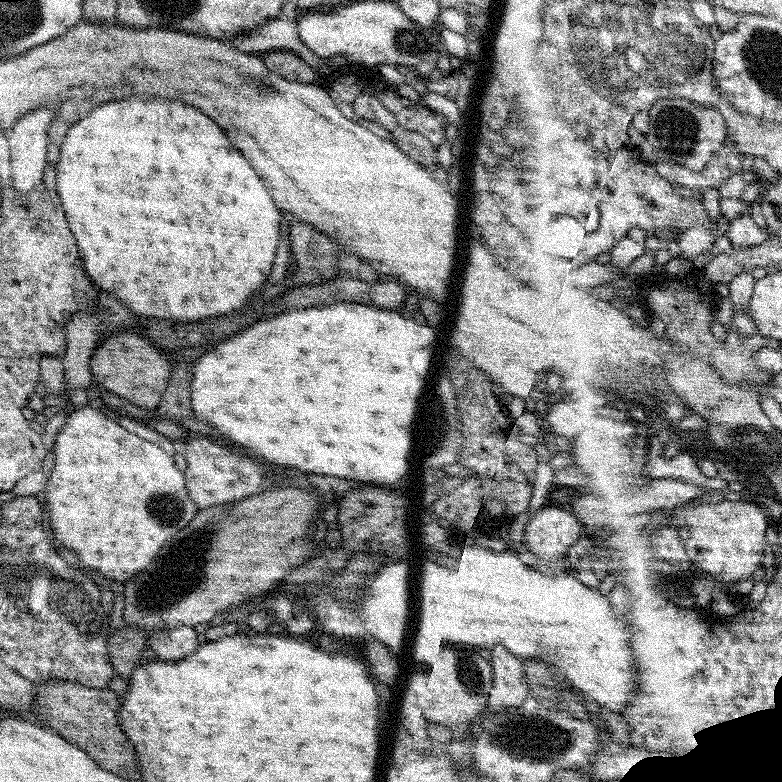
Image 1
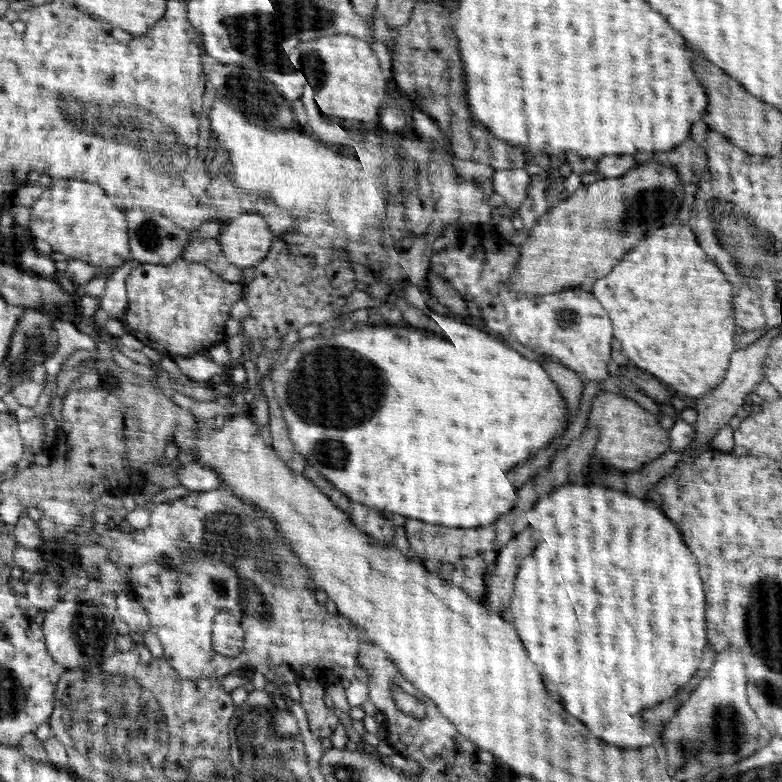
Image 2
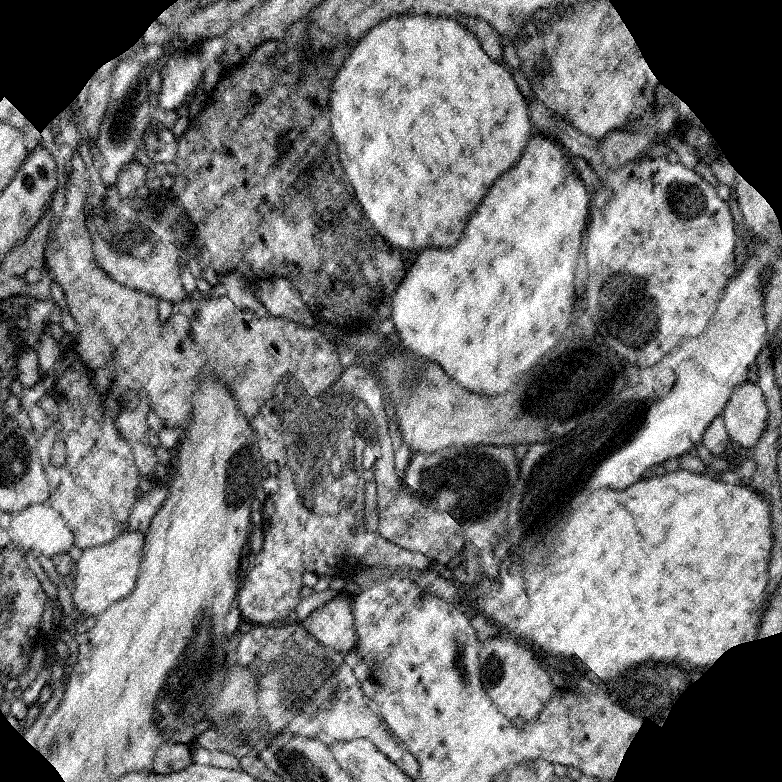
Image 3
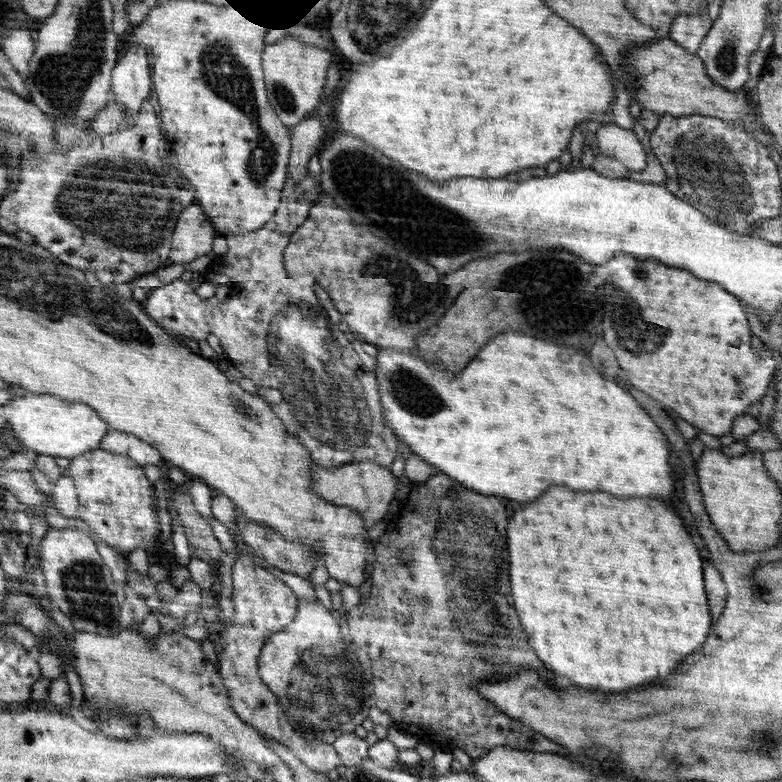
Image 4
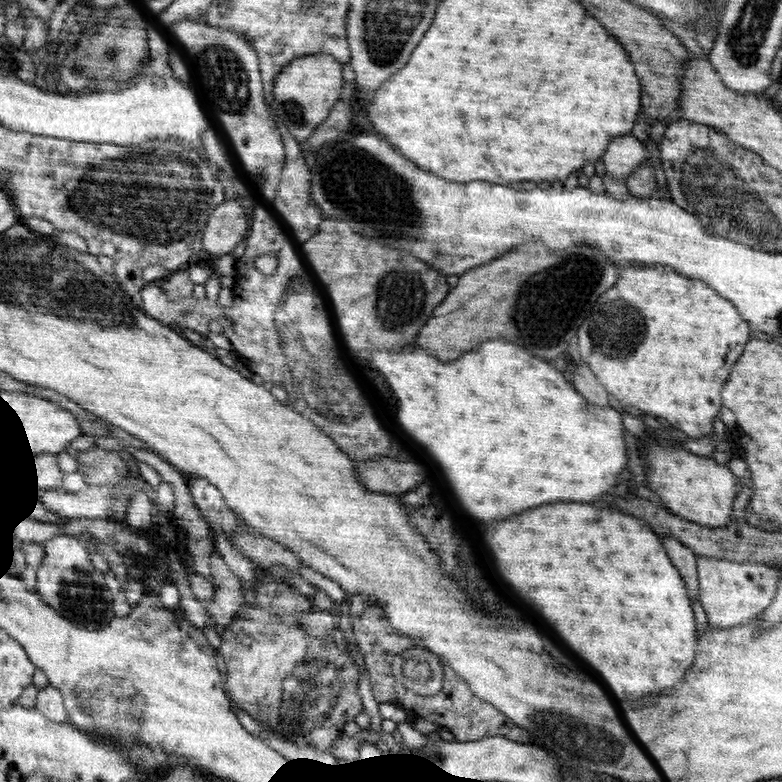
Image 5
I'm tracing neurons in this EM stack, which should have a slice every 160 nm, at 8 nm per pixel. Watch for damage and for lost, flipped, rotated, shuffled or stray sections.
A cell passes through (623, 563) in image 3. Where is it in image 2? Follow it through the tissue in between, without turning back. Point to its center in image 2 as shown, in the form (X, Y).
(559, 53)

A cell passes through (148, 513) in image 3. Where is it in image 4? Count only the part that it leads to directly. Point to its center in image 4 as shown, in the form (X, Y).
(122, 443)

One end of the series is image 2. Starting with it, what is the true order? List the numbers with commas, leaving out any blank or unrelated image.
2, 1, 5, 4, 3

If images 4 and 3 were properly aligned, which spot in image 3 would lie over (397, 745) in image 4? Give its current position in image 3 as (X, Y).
(166, 144)

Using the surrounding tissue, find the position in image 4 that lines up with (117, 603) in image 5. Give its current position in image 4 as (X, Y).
(125, 609)

